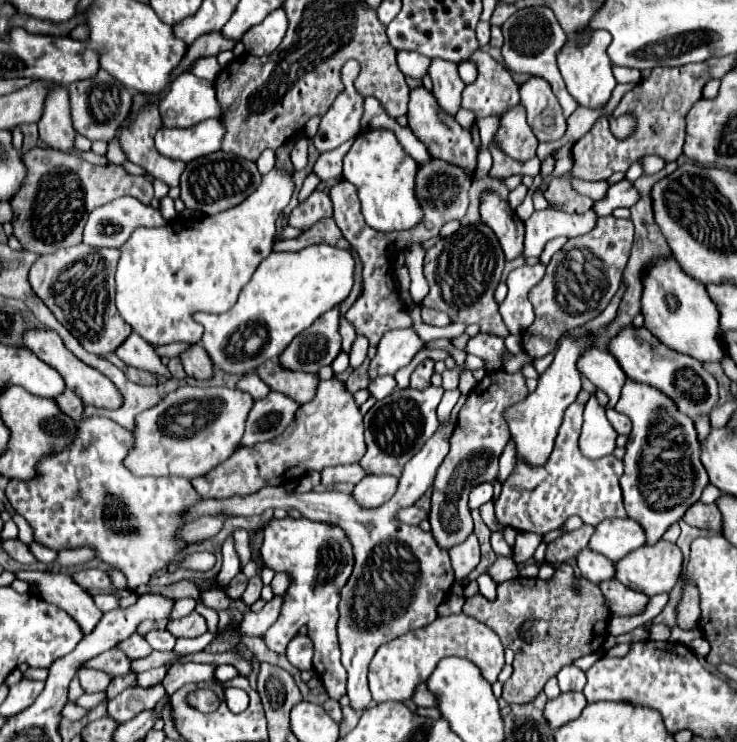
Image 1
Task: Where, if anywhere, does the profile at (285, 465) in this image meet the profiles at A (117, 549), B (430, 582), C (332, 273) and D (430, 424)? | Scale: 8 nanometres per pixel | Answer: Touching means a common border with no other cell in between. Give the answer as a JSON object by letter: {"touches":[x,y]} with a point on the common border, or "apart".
{"A":{"touches":[195,489]},"B":{"touches":[240,495]},"C":"apart","D":{"touches":[363,439]}}

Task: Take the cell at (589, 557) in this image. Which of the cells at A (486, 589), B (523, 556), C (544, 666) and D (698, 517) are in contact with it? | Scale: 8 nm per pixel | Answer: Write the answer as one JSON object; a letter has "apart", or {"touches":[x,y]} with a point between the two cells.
{"A":"apart","B":"apart","C":{"touches":[590,581]},"D":"apart"}

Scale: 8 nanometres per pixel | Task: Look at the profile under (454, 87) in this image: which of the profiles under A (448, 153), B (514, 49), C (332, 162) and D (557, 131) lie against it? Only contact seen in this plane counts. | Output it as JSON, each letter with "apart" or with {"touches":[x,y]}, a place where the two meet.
{"A":{"touches":[440,105]},"B":"apart","C":"apart","D":"apart"}

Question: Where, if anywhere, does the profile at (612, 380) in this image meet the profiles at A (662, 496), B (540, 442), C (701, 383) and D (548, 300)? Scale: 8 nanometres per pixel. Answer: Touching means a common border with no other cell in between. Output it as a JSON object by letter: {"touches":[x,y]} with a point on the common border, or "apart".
{"A":{"touches":[620,392]},"B":{"touches":[579,358]},"C":{"touches":[618,363]},"D":"apart"}

